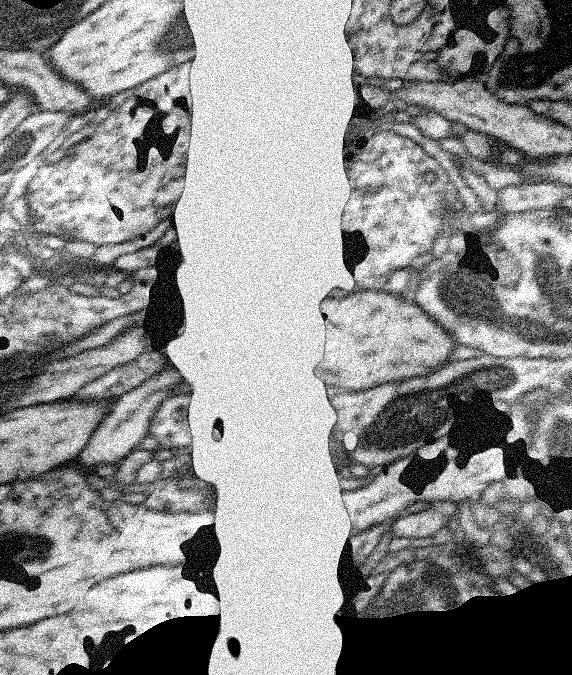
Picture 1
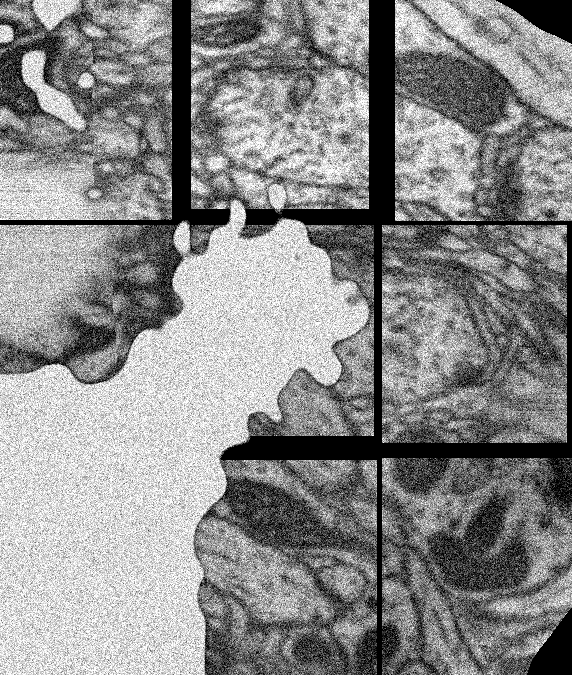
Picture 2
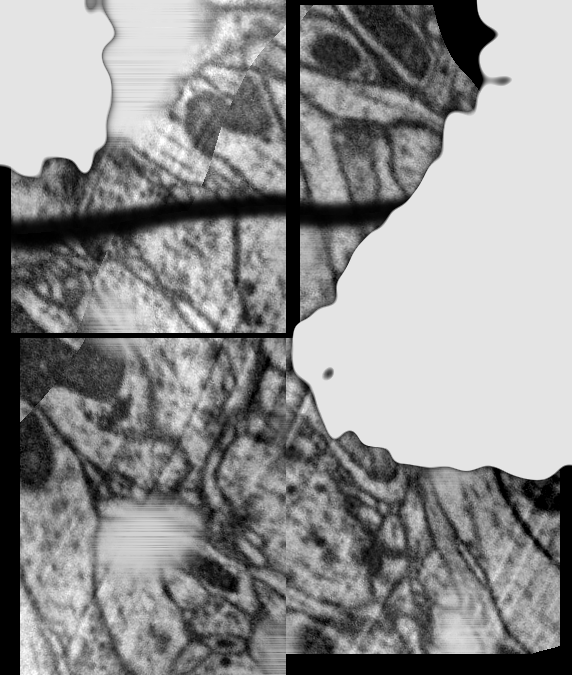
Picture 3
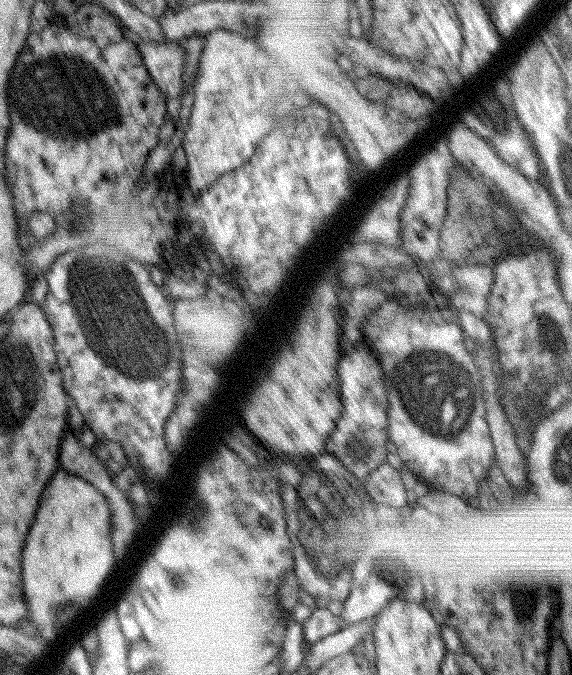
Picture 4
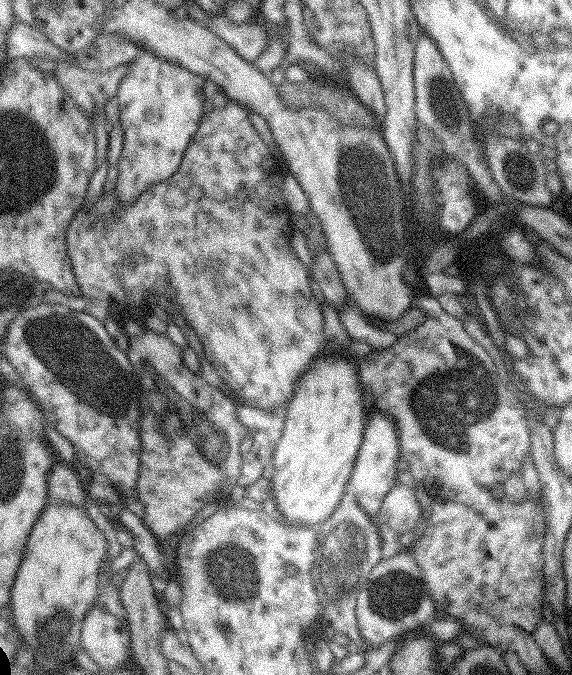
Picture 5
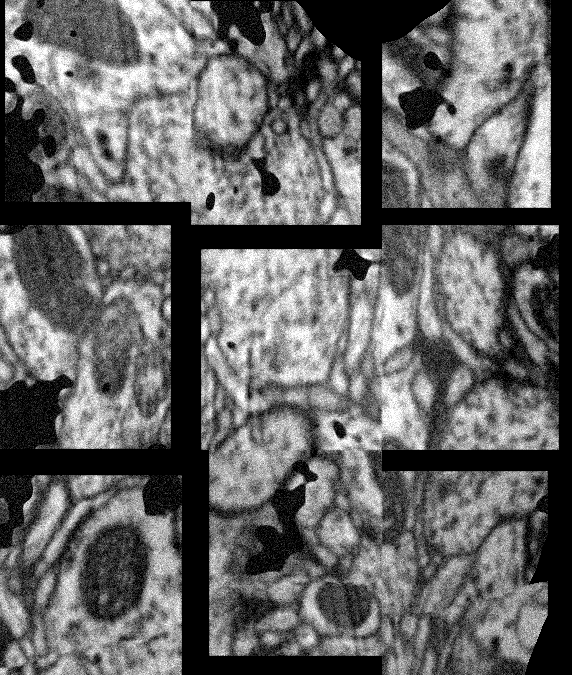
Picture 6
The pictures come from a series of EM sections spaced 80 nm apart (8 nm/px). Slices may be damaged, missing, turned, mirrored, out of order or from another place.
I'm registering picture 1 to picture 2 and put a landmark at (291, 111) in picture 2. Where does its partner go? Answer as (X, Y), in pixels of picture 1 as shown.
(118, 163)

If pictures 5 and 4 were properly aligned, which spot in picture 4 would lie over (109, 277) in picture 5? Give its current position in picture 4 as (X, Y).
(169, 237)

